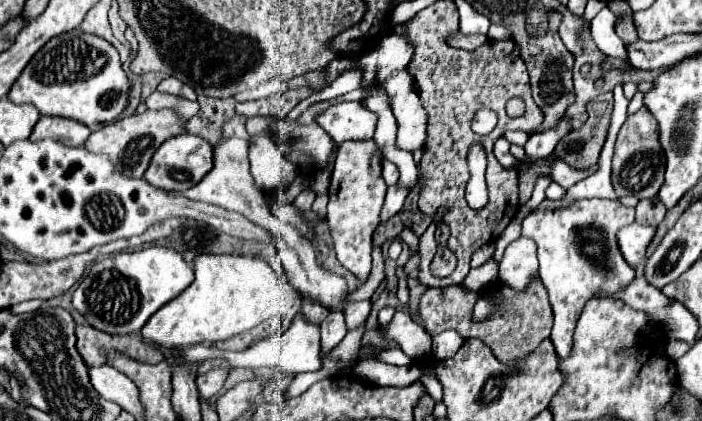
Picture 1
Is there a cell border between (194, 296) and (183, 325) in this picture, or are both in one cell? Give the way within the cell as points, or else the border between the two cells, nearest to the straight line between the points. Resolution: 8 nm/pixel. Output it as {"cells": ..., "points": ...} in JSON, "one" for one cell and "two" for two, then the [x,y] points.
{"cells":"one","points":[[196,310]]}

